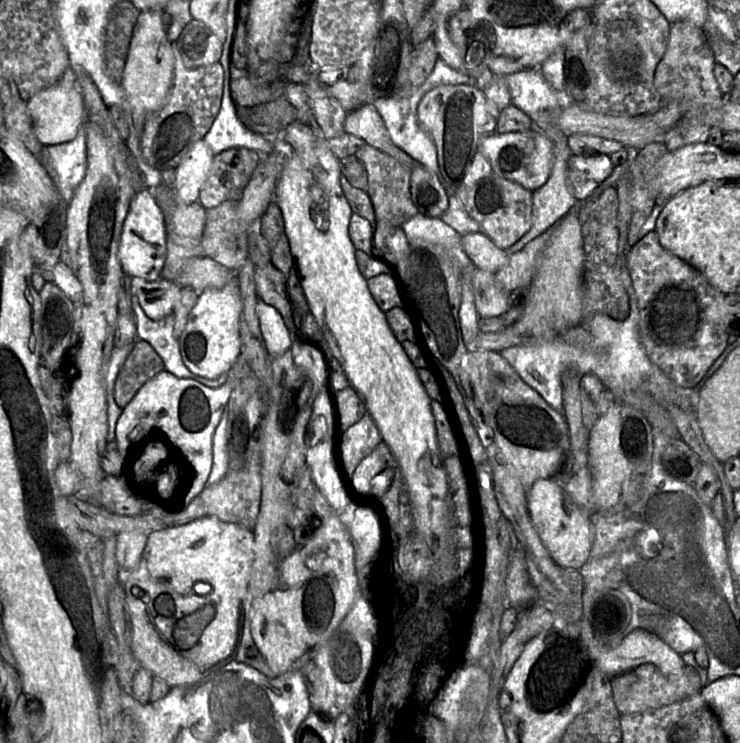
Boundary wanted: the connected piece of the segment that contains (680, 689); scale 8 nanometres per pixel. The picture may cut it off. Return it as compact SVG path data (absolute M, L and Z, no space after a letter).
M685 652L681 658L685 666L680 674L666 674L654 664L643 663L614 677L611 683L613 698L620 714L642 713L646 710L658 709L699 693L703 685L695 669L697 662L694 653Z

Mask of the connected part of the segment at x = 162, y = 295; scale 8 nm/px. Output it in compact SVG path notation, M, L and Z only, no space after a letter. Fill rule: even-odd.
M128 277L130 293L134 295L145 314L159 320L173 314L182 286L175 281L159 278L149 282L140 277Z

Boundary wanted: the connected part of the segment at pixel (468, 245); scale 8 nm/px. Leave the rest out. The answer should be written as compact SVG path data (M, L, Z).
M482 232L468 233L461 238L463 249L473 264L482 270L496 273L508 262L509 254L499 248L487 235Z

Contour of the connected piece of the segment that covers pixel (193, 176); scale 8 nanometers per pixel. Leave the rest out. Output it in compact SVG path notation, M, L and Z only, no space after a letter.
M203 139L196 141L183 156L175 169L172 193L178 201L193 203L198 201L214 155Z

